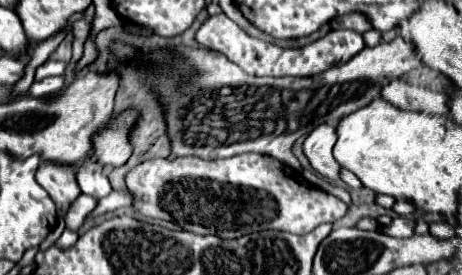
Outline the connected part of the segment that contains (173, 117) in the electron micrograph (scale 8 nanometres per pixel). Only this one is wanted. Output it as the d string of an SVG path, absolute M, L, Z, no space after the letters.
M396 36L392 42L380 42L374 48L364 48L352 60L332 66L314 78L258 78L242 72L212 50L178 46L174 52L182 54L180 64L196 72L192 78L176 80L174 74L162 72L162 66L154 66L152 76L148 76L148 84L160 92L166 108L174 156L214 160L256 152L272 156L294 170L300 164L292 154L292 144L300 136L310 134L322 122L338 124L342 116L378 98L380 88L388 80L420 66L414 46L402 36Z

